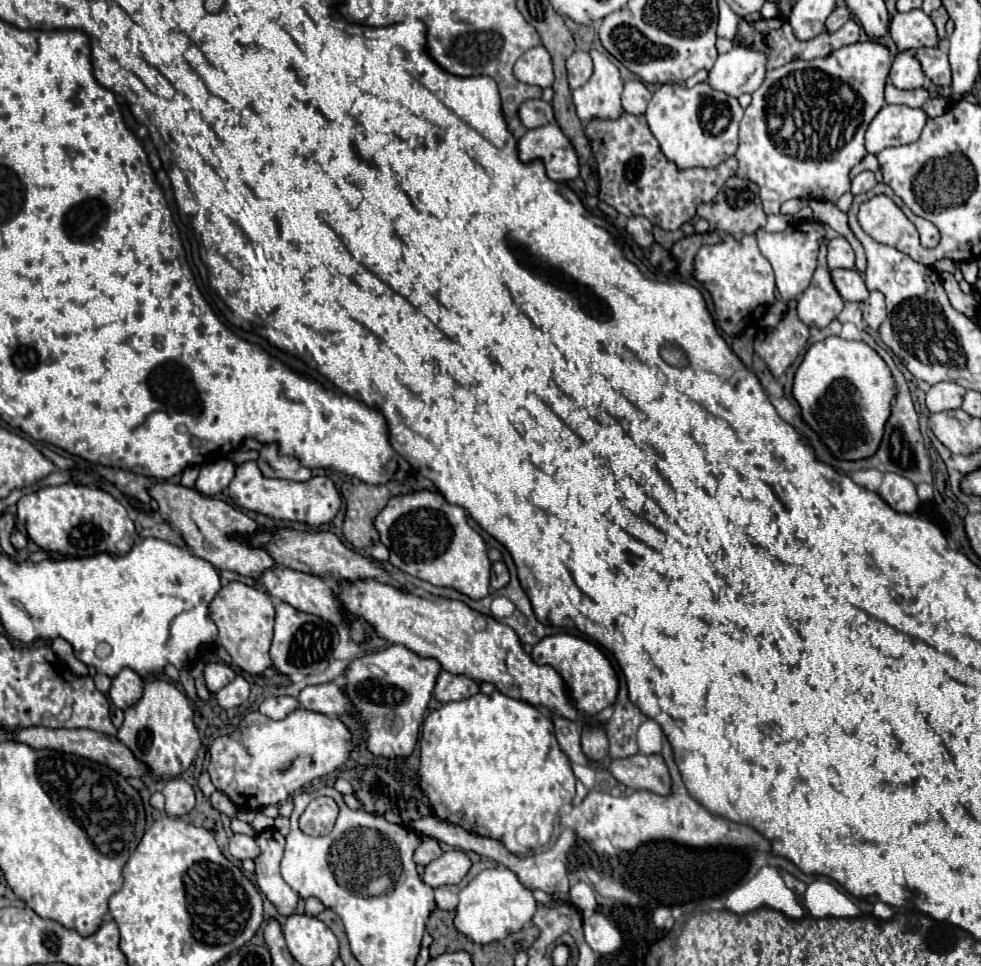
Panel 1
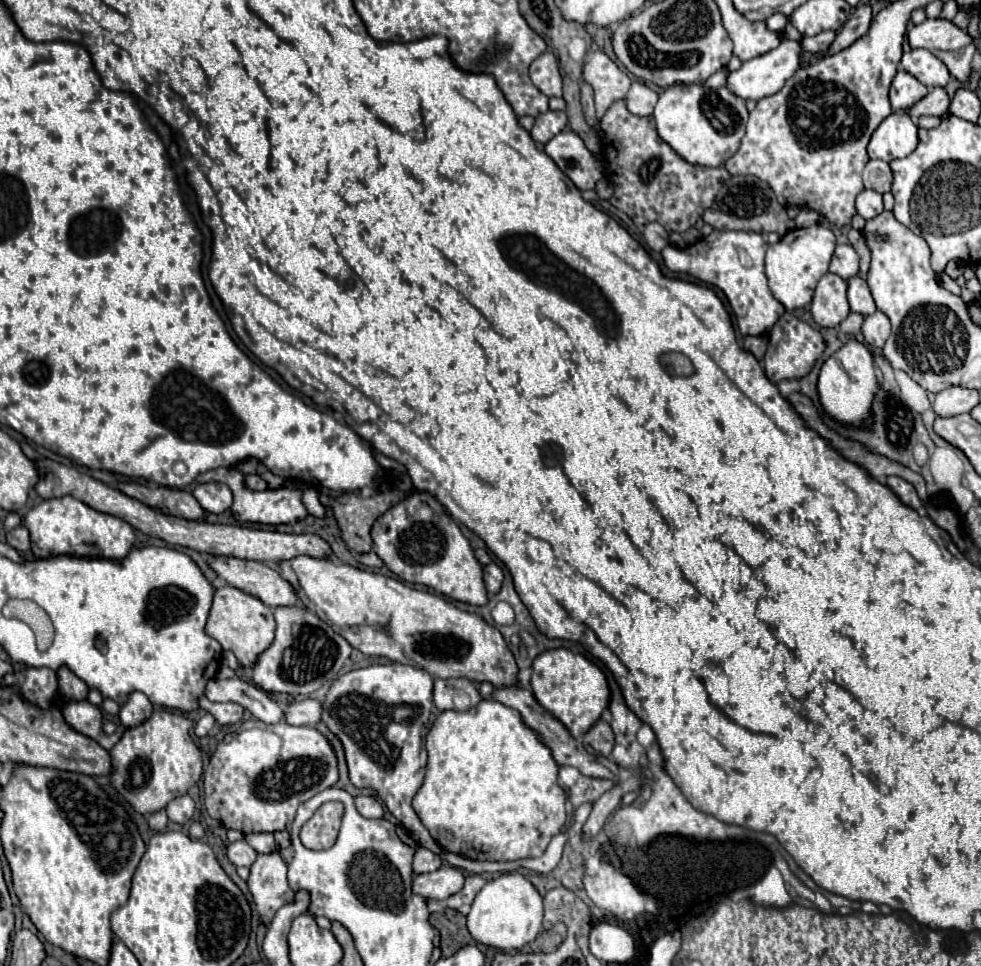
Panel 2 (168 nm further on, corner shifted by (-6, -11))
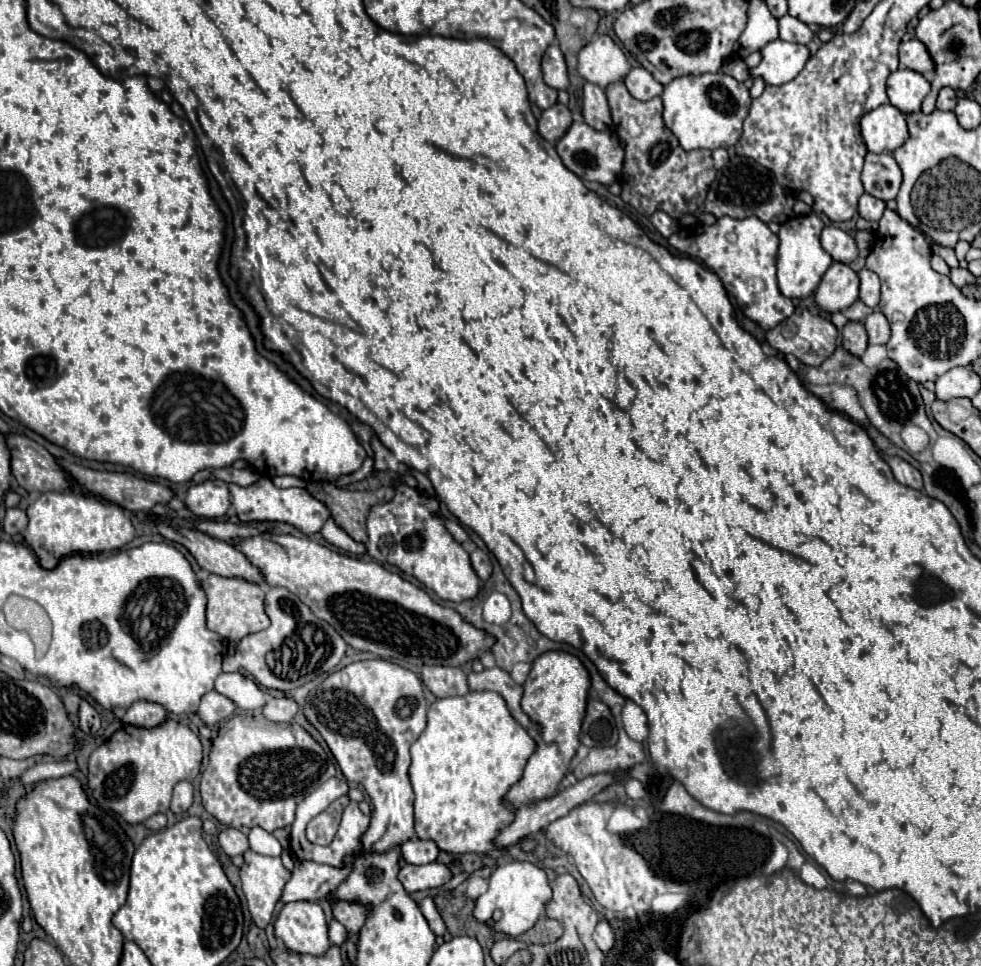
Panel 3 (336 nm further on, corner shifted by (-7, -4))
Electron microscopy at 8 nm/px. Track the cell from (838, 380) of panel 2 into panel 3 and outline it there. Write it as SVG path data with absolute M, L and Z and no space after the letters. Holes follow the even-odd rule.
M847 322L843 328L843 348L855 356L861 358L867 350L867 332L859 322Z

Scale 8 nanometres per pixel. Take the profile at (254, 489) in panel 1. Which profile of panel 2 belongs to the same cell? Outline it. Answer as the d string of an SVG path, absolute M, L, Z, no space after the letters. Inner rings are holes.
M218 467L212 471L202 473L196 483L208 483L218 481L226 483L234 495L232 503L232 515L240 523L262 523L262 525L280 525L280 523L296 523L306 519L308 511L302 503L302 491L294 487L280 487L280 489L266 489L266 491L250 491L244 487L244 475L232 467Z

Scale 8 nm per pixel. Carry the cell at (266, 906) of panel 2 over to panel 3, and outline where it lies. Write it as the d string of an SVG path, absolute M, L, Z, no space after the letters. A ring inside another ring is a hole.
M247 850L243 858L245 864L241 866L239 874L249 912L253 916L253 922L265 930L273 920L275 906L281 898L283 886L291 878L291 872L283 866L281 858L263 856L253 850Z

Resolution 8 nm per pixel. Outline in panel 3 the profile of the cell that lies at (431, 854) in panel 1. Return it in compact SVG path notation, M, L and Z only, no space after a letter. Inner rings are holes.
M411 838L401 846L403 858L407 864L431 864L437 860L439 848L431 840L421 840L421 838Z

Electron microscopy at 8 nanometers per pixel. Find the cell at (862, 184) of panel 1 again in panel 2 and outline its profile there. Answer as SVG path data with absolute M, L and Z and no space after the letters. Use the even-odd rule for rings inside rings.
M864 189L858 197L856 197L856 211L860 217L864 217L866 221L868 219L874 219L876 215L880 215L884 211L882 207L882 195L878 195L876 191L868 191Z

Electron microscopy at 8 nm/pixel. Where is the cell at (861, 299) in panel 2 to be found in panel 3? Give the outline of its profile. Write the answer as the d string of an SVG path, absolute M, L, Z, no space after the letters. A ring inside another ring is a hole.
M867 268L859 270L859 300L869 308L877 308L879 304L879 276Z

